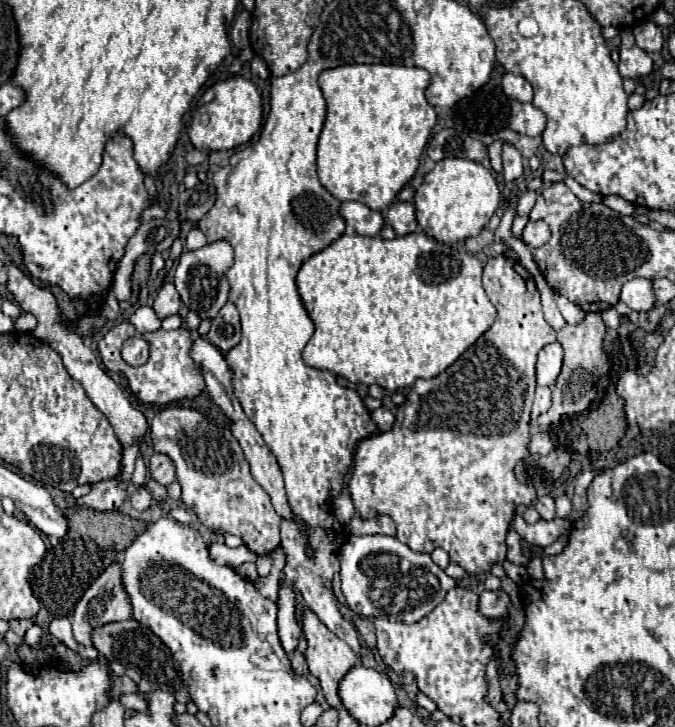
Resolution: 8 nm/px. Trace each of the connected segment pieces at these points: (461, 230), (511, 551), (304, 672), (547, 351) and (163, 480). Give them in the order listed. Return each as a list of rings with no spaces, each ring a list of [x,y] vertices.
[[[443,158],[435,168],[425,174],[423,184],[413,196],[417,210],[417,222],[425,234],[439,242],[459,242],[471,236],[479,236],[491,216],[501,204],[501,194],[491,172],[477,162],[465,158]]]
[[[513,528],[507,534],[507,560],[513,564],[521,564],[521,566],[529,564],[529,560],[521,554],[521,538]]]
[[[291,652],[289,654],[289,660],[291,660],[291,668],[297,672],[297,674],[301,674],[301,676],[305,676],[317,690],[321,690],[321,686],[319,686],[319,680],[307,670],[307,662],[305,662],[305,656],[301,654],[301,652]]]
[[[559,342],[541,348],[537,356],[537,384],[551,388],[561,372],[561,362],[563,362],[563,348]]]
[[[153,454],[151,462],[149,462],[149,470],[151,470],[151,478],[157,480],[161,486],[169,486],[175,480],[175,472],[173,472],[173,464],[167,456],[163,454]]]

